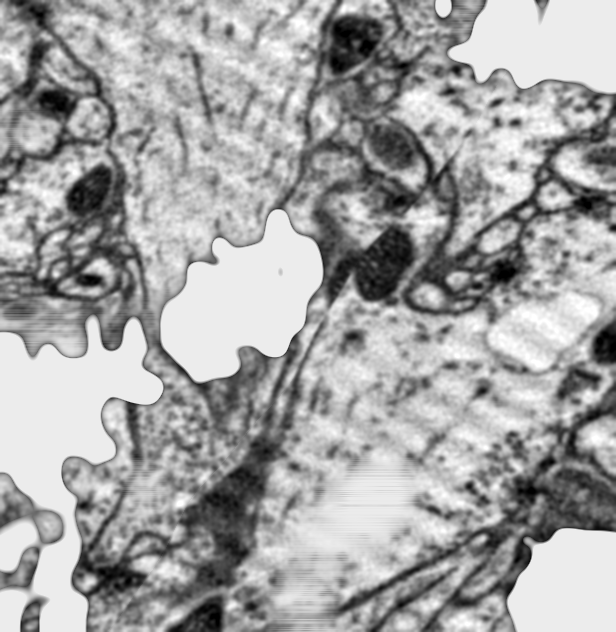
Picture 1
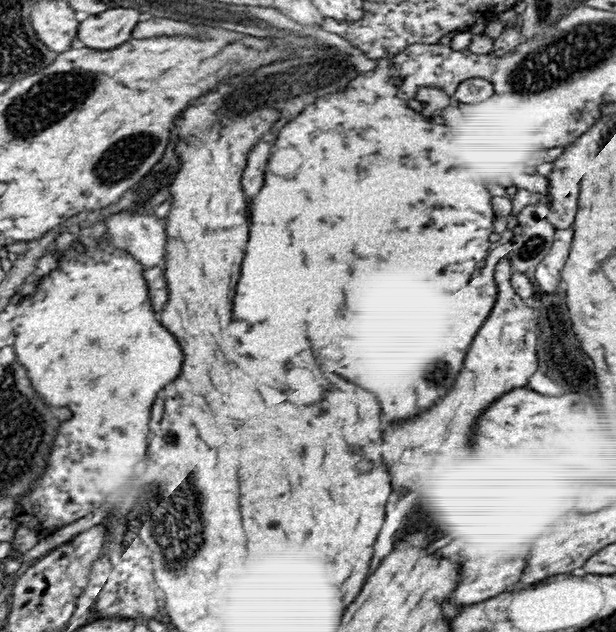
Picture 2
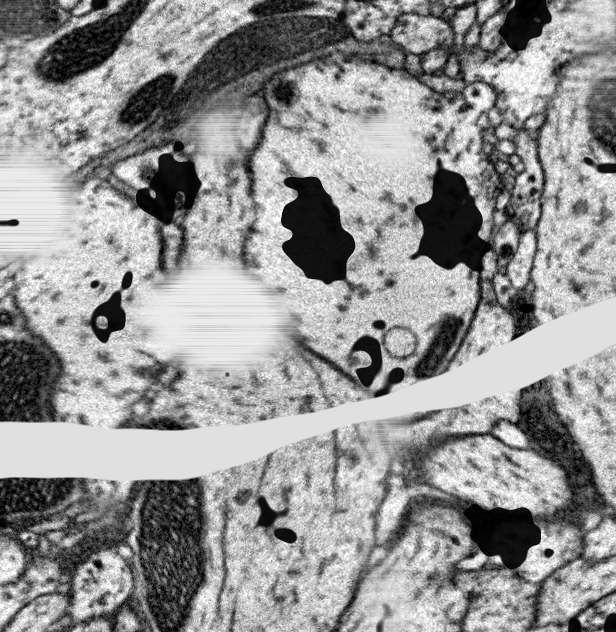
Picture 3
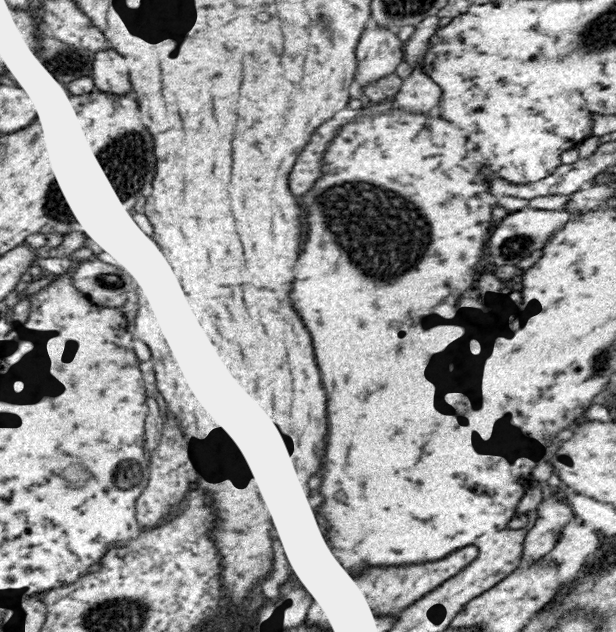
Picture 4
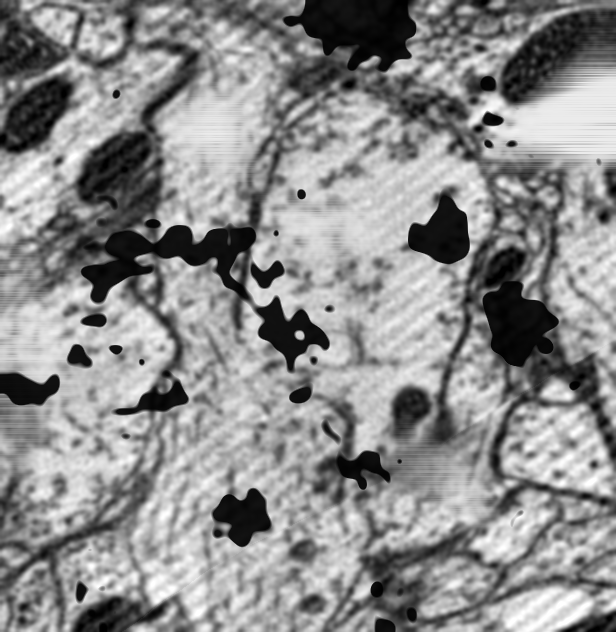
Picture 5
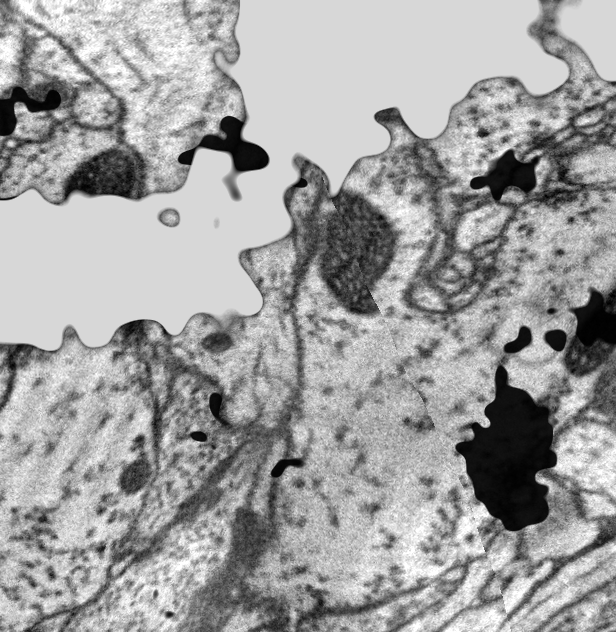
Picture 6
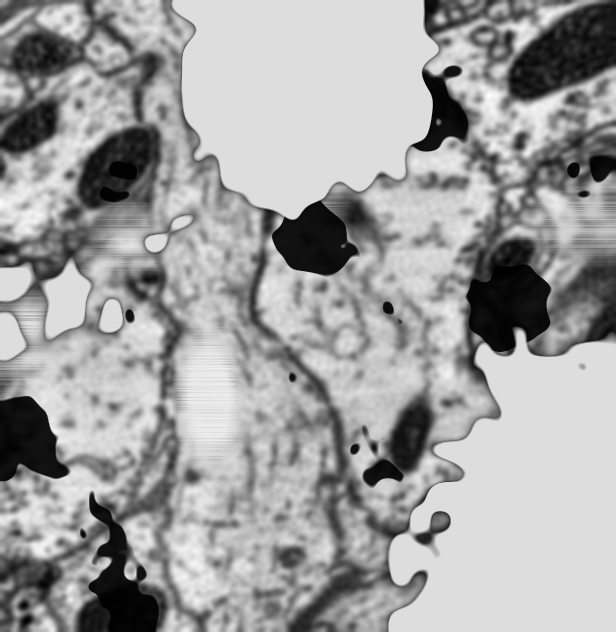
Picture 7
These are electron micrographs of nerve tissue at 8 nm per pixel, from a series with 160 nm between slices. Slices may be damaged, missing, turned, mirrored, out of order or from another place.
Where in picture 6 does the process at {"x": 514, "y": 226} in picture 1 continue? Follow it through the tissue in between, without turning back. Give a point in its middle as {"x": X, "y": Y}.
{"x": 480, "y": 225}

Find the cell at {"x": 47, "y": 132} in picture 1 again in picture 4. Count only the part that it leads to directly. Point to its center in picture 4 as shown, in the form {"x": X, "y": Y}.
{"x": 11, "y": 109}

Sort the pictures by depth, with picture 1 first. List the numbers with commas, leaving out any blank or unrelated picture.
1, 6, 4, 7, 5, 2, 3

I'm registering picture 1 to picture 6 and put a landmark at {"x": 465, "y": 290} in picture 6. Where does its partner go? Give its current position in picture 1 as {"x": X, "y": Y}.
{"x": 487, "y": 293}

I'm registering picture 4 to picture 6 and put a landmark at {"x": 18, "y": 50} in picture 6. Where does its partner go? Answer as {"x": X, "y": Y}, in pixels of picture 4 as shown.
{"x": 46, "y": 23}

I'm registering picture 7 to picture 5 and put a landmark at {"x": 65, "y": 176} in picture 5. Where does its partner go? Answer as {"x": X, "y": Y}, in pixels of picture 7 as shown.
{"x": 76, "y": 169}

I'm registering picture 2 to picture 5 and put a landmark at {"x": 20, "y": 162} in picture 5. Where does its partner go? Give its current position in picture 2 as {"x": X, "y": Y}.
{"x": 17, "y": 168}

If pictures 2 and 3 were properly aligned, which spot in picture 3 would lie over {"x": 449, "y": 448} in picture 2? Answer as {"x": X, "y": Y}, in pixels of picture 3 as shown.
{"x": 439, "y": 484}

